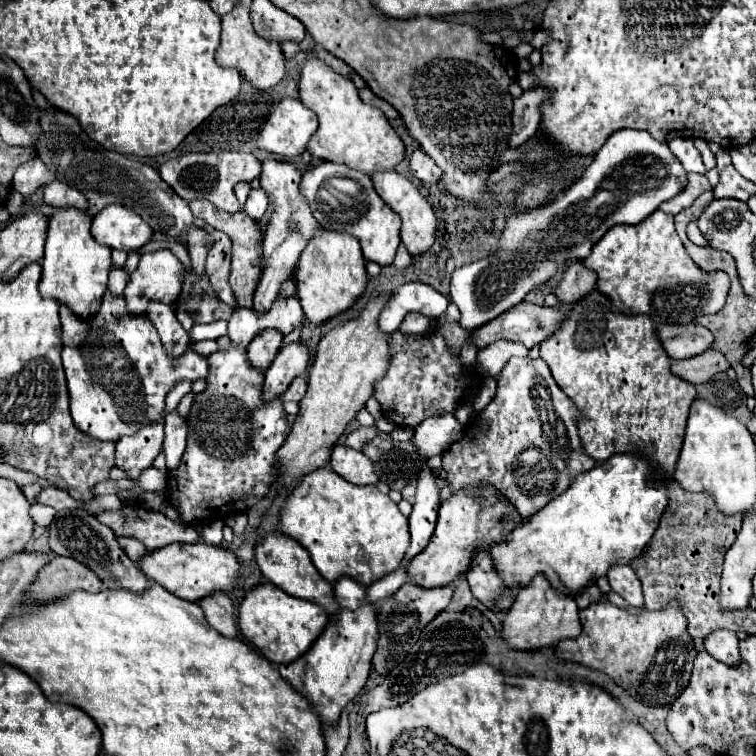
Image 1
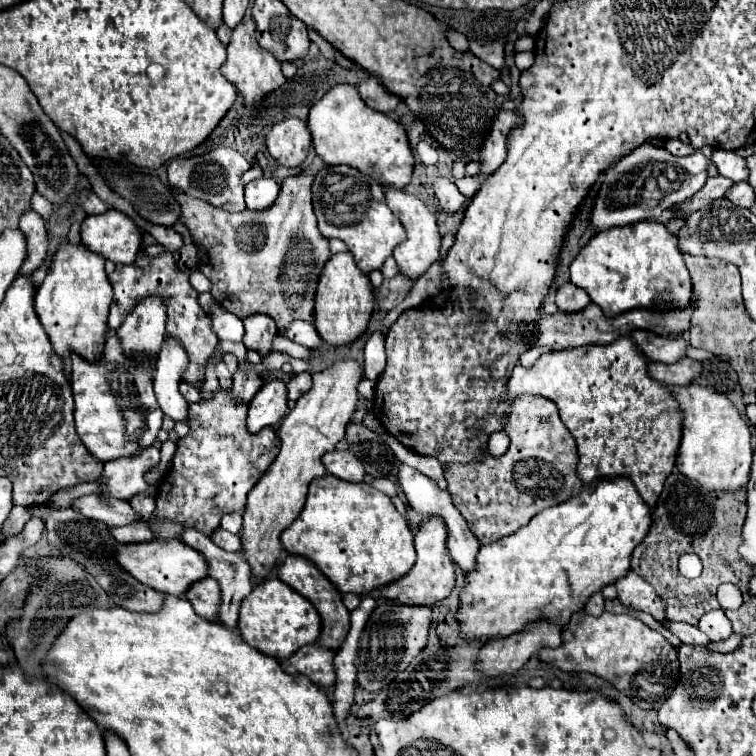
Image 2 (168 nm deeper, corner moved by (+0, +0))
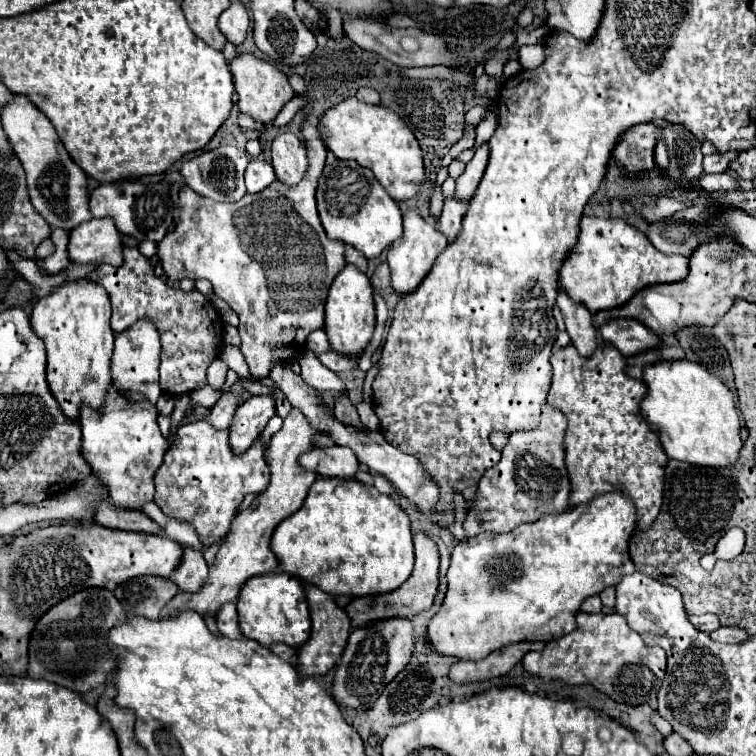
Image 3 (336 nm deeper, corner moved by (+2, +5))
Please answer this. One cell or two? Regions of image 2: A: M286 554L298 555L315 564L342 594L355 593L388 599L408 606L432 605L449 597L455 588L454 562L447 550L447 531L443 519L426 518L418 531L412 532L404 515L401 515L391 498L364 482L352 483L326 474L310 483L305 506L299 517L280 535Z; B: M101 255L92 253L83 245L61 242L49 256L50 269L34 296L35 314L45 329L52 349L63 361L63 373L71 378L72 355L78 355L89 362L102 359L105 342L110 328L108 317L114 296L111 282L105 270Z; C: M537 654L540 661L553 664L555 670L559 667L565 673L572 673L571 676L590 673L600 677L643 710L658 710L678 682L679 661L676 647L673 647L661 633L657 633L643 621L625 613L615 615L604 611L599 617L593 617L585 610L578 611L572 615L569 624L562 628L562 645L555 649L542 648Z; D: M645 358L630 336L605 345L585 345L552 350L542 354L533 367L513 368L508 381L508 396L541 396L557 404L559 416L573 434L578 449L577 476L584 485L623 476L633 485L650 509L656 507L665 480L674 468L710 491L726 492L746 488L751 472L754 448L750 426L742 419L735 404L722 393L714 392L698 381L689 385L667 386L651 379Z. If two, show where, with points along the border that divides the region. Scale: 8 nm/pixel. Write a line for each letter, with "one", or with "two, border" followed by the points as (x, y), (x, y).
A: two, border (414, 532), (414, 564), (397, 580), (375, 589), (369, 595)
B: one
C: one
D: two, border (670, 386), (669, 390), (676, 400), (681, 414), (680, 440), (674, 460), (675, 467)

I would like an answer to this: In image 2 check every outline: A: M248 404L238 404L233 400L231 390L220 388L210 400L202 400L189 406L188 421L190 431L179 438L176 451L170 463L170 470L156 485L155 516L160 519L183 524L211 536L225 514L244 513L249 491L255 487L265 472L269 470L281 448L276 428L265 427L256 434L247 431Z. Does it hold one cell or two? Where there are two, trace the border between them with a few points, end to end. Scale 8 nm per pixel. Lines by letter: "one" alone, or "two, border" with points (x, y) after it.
A: one

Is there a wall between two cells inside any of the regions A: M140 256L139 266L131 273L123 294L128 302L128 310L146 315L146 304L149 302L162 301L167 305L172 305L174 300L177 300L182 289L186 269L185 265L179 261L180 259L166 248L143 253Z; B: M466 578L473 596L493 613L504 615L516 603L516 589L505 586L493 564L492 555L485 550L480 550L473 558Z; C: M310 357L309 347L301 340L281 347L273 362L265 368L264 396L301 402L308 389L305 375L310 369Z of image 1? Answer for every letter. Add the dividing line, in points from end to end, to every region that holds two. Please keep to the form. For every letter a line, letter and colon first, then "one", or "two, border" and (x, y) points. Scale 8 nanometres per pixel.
A: one
B: one
C: two, border (304, 376), (297, 376), (279, 395)

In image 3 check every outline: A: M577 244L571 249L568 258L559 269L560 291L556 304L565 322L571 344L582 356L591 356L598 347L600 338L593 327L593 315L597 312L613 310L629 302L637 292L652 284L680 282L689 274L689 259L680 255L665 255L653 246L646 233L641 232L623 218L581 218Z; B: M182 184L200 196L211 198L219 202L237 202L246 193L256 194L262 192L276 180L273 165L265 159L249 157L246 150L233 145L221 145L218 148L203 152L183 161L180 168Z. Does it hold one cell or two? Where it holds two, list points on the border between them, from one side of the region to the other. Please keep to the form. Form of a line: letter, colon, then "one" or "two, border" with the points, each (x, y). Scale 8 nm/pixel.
A: two, border (560, 289), (574, 301), (583, 303), (593, 314)
B: two, border (251, 158), (243, 172), (243, 180), (247, 192)

